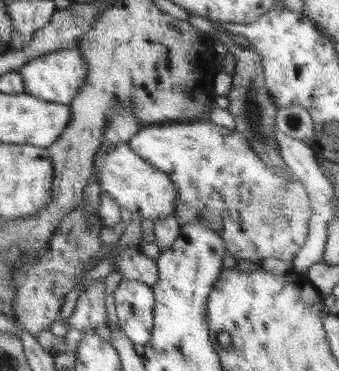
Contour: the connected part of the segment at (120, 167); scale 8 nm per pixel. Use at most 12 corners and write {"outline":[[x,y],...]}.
{"outline":[[129,142],[93,157],[101,189],[152,221],[176,218],[177,187]]}

